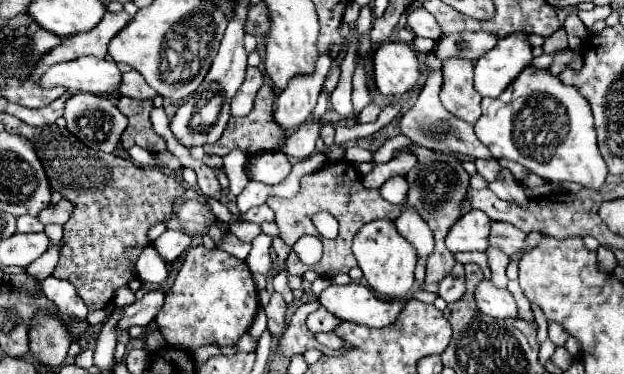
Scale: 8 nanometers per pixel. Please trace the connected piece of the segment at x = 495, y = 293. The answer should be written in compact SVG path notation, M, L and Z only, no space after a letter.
M487 279L477 285L475 301L477 301L477 307L485 315L491 315L491 317L497 317L497 319L517 319L519 317L513 295L507 289L495 287Z

